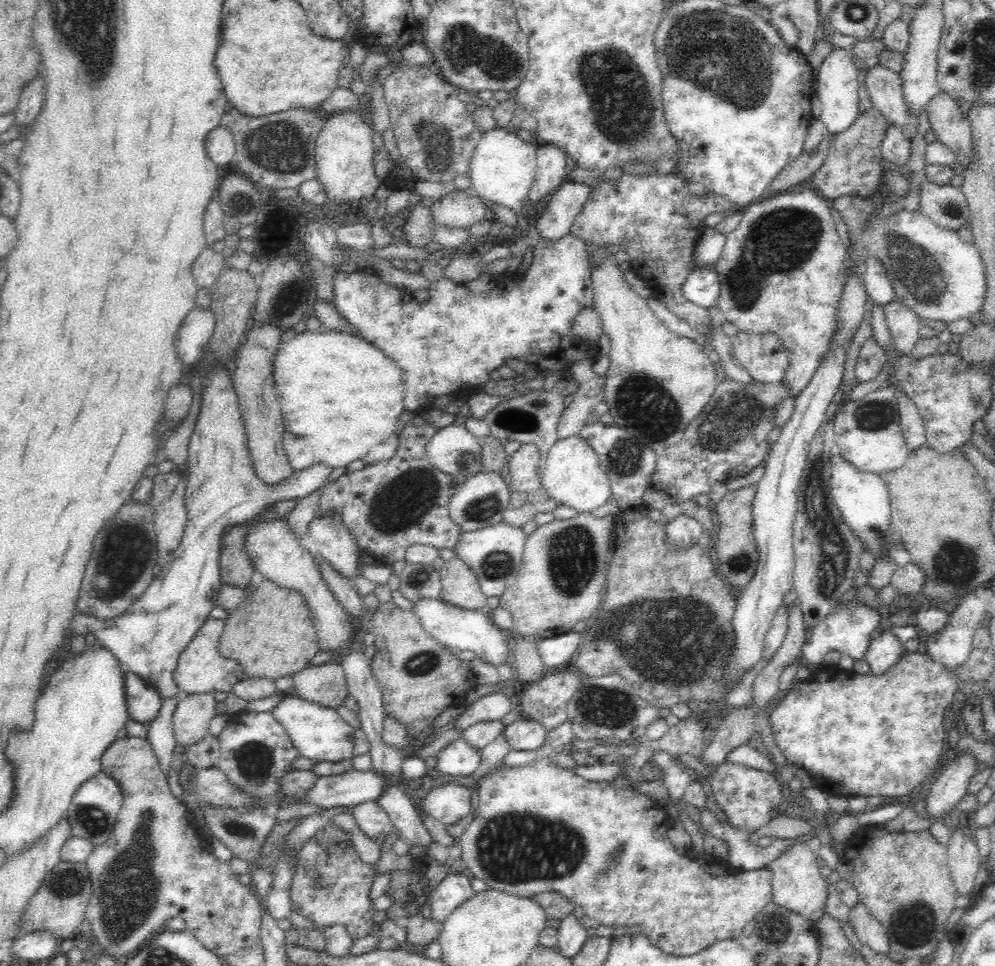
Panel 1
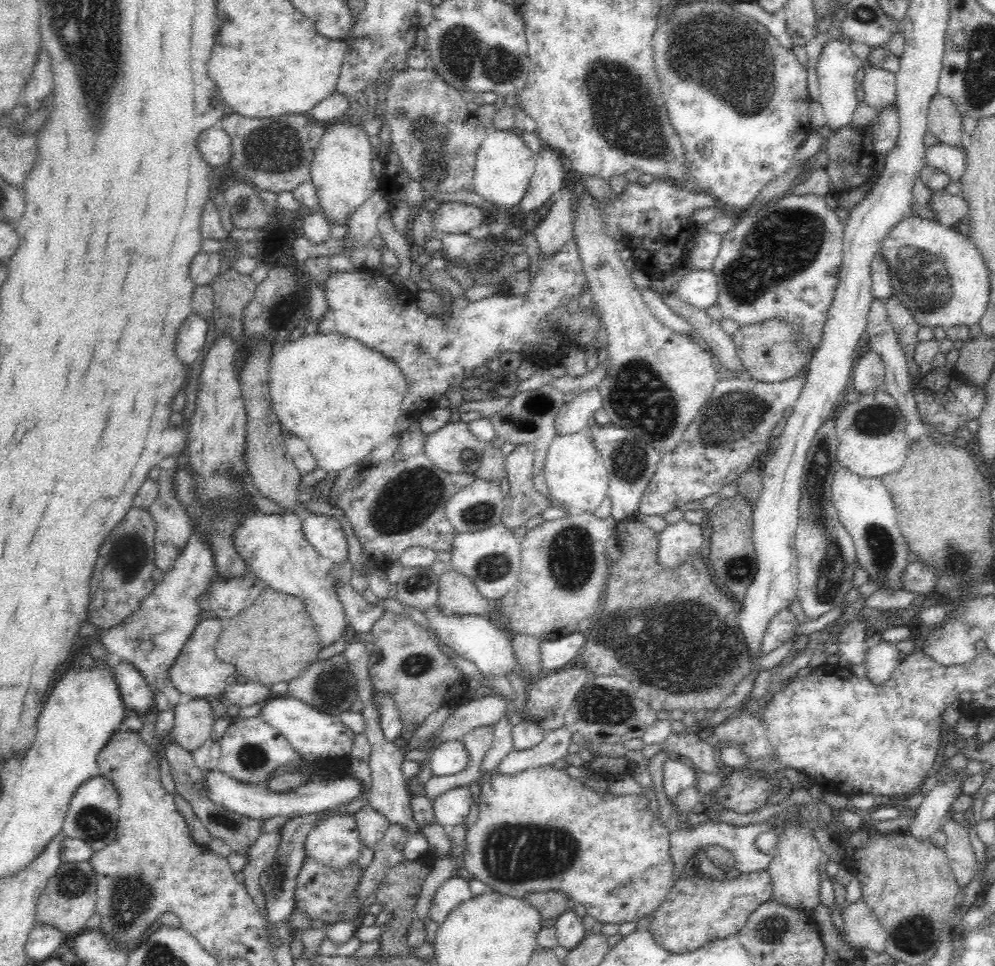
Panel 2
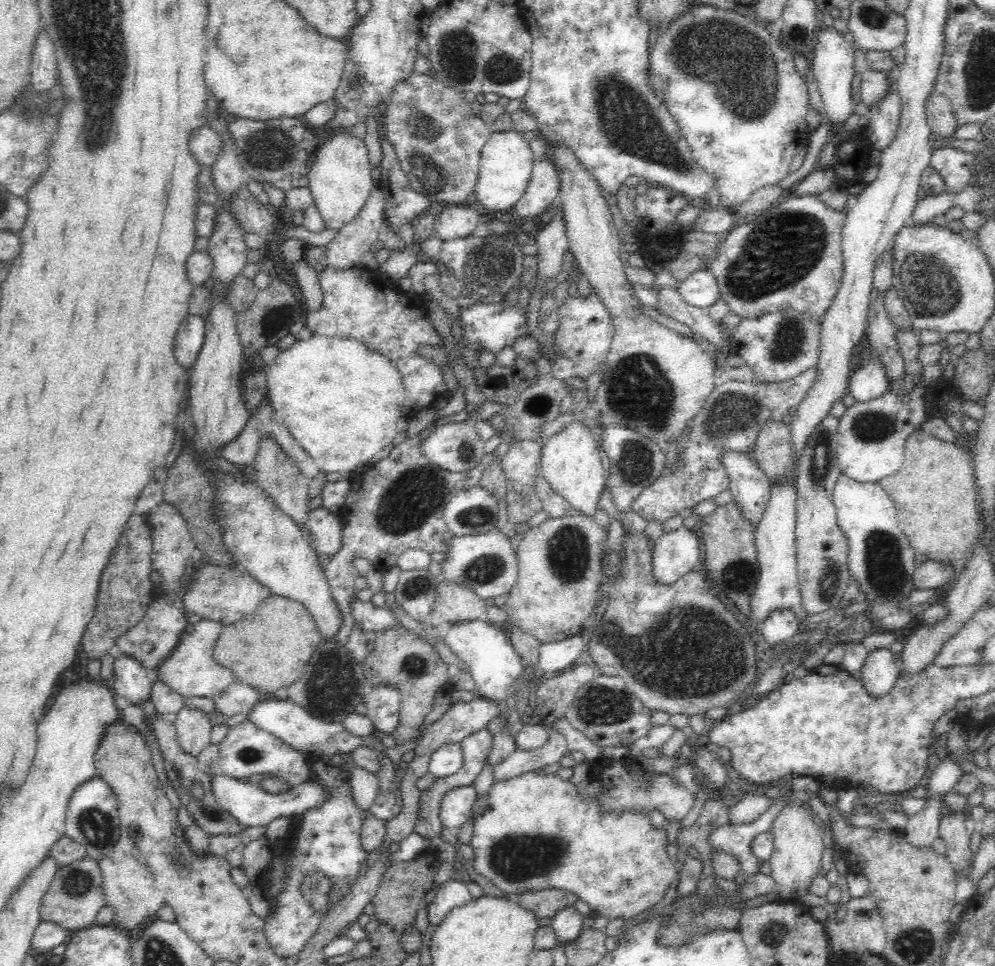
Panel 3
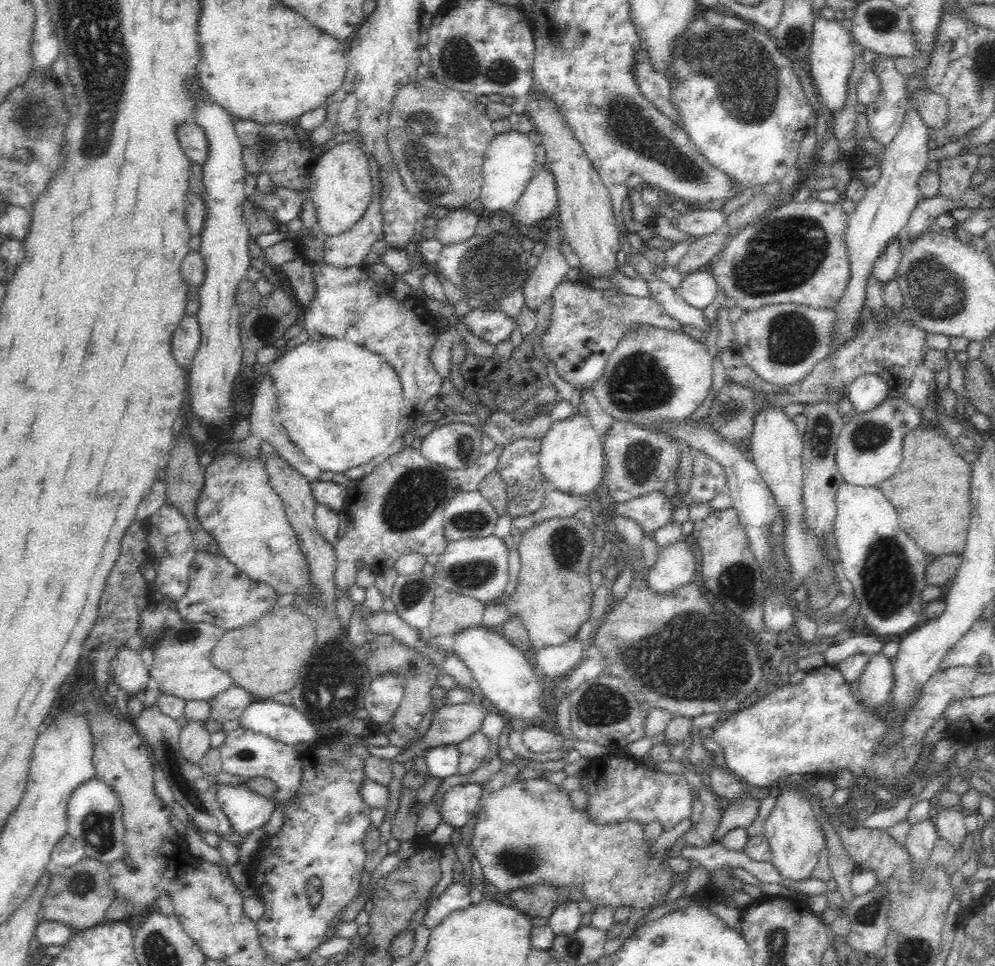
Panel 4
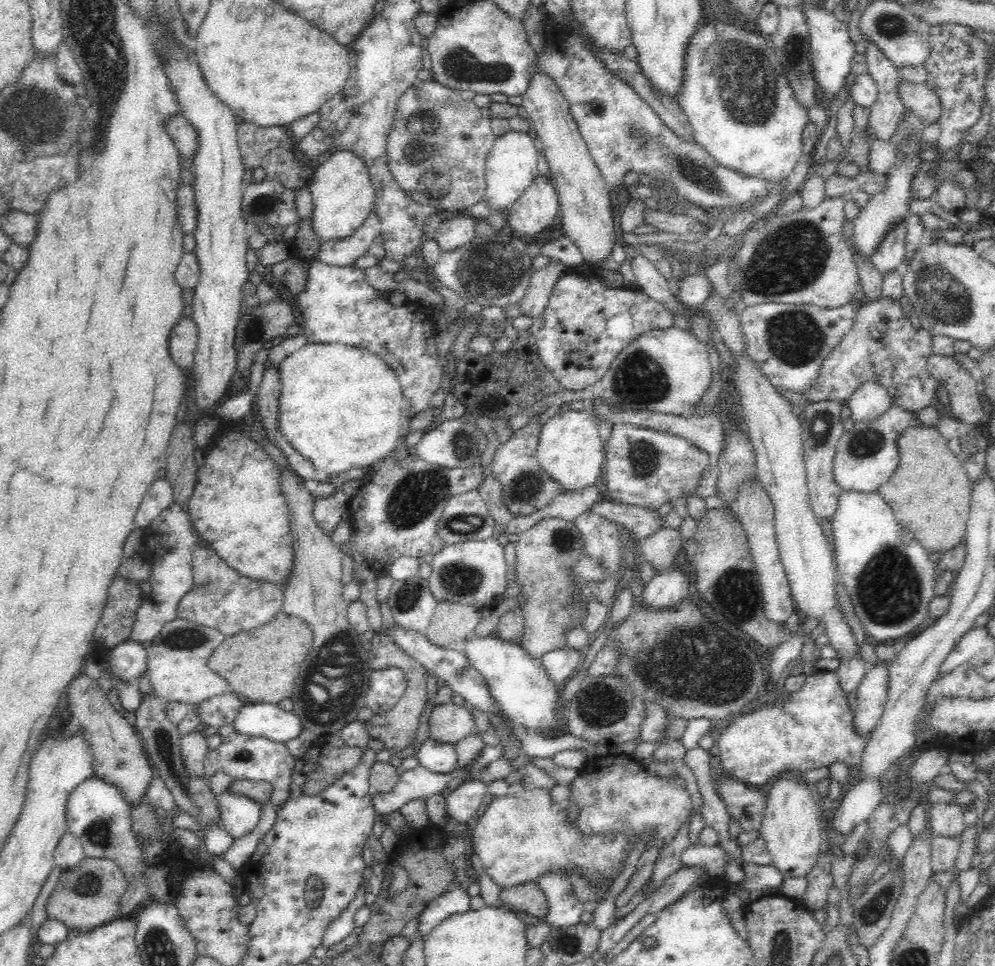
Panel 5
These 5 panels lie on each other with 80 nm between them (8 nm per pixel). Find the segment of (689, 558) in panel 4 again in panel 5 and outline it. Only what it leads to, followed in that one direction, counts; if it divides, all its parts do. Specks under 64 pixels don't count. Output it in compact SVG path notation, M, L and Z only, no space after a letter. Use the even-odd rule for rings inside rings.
M670 567L663 573L656 573L643 588L640 601L646 609L673 609L688 596L688 576L678 568Z

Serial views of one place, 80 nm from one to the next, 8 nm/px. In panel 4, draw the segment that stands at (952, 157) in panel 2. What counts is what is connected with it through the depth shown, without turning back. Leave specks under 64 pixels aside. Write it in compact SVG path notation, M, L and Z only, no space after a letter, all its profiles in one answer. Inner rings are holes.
M961 152L960 156L940 161L940 198L959 201L959 198L969 189L972 174L977 172L978 158L976 153Z

